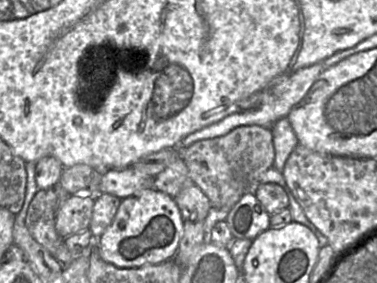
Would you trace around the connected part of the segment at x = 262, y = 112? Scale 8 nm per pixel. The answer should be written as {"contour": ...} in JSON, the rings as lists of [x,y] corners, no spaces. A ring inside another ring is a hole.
{"contour":[[[321,61],[297,70],[291,76],[289,76],[288,79],[285,79],[282,83],[278,84],[274,88],[272,99],[267,104],[255,110],[244,111],[229,115],[217,123],[211,124],[199,131],[188,135],[181,141],[179,146],[185,147],[198,141],[221,137],[228,134],[233,129],[241,126],[259,125],[271,128],[275,122],[280,119],[286,118],[291,109],[303,99],[319,74],[324,71],[324,68],[325,67],[323,61]]]}

